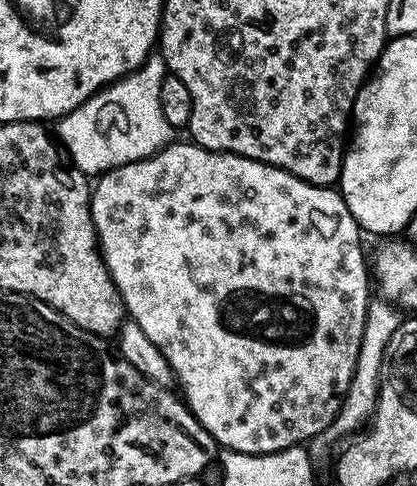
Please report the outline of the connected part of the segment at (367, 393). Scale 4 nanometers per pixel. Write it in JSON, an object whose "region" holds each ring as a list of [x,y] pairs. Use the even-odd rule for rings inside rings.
{"region":[[[381,298],[371,299],[368,306],[368,314],[366,315],[366,325],[364,326],[364,338],[360,342],[360,354],[358,355],[350,389],[344,398],[338,417],[322,433],[320,437],[321,443],[330,444],[333,440],[338,439],[338,441],[341,441],[343,438],[357,433],[373,417],[374,405],[378,402],[378,375],[380,374],[380,366],[384,358],[384,350],[388,346],[392,334],[398,329],[399,323],[399,309],[395,308],[393,304],[386,303]]]}

